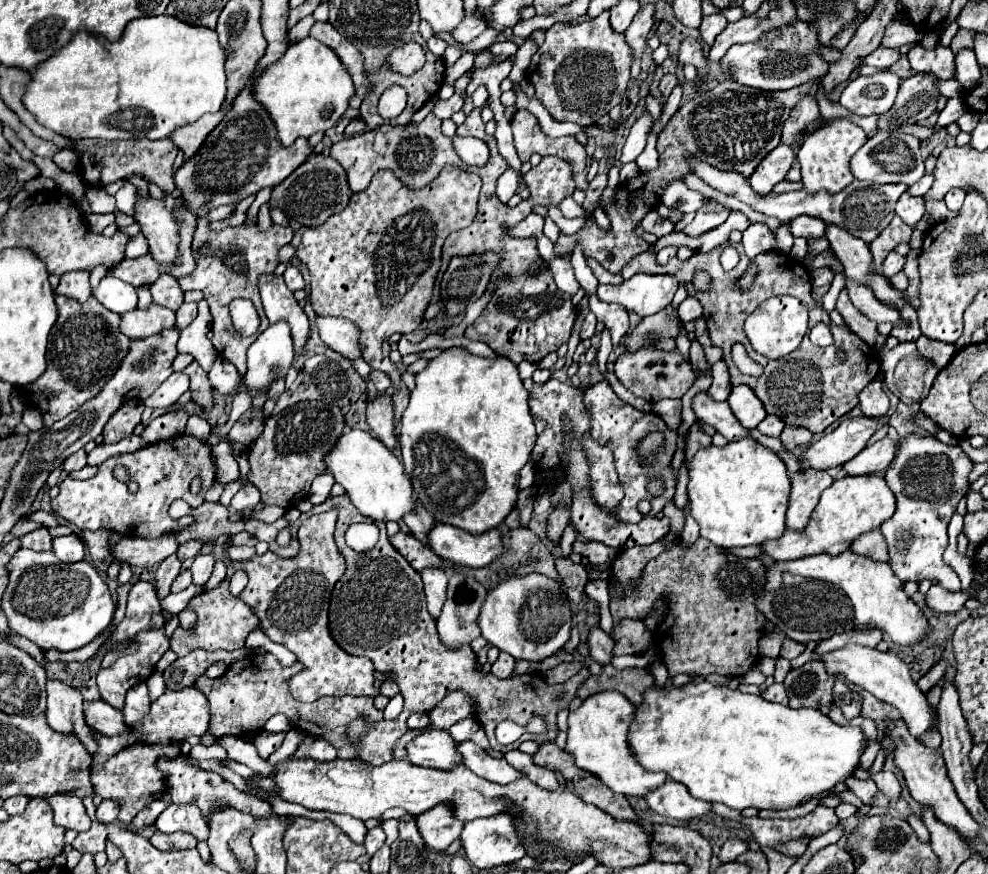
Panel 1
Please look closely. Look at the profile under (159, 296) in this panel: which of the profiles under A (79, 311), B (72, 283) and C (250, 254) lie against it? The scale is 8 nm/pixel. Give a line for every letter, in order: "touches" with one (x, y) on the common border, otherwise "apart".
A: apart
B: apart
C: touches (179, 285)

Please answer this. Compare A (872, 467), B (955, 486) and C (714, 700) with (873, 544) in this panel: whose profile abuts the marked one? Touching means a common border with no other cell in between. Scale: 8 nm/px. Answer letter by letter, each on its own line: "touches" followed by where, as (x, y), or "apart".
A: apart
B: touches (885, 542)
C: apart

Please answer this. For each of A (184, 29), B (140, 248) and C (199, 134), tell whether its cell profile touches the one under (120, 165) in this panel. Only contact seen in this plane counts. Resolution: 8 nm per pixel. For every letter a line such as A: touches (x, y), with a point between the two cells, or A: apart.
A: touches (120, 139)
B: apart
C: touches (173, 142)

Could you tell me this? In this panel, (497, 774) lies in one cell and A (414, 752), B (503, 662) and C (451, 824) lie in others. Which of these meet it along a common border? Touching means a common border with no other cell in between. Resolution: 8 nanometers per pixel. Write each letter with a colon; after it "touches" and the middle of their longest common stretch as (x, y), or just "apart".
A: touches (459, 753)
B: apart
C: apart

